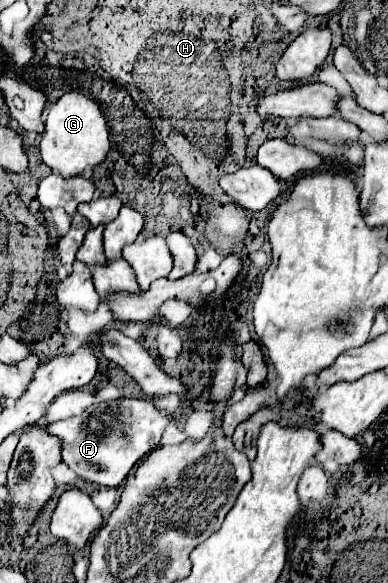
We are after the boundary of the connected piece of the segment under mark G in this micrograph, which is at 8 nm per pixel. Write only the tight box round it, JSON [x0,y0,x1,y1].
[39,91,109,177]

